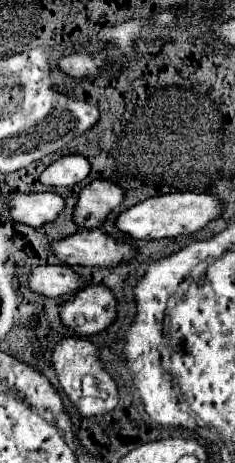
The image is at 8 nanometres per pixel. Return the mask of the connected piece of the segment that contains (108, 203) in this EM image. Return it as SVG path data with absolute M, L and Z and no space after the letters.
M91 181L77 197L73 221L79 227L99 227L105 217L123 201L123 189L111 181Z

